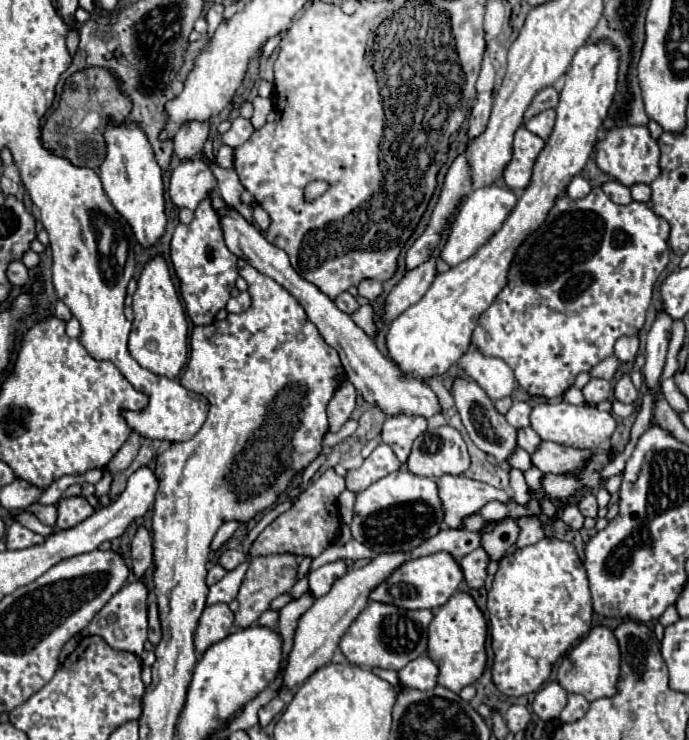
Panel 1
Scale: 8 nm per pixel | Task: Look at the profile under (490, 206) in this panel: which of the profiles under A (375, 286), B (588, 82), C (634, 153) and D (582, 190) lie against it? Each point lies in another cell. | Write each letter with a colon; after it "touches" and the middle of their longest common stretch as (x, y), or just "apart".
A: apart
B: touches (491, 237)
C: apart
D: apart

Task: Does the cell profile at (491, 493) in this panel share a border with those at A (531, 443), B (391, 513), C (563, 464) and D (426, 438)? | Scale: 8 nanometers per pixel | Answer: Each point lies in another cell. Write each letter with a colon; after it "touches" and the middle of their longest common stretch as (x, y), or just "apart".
A: apart
B: touches (441, 502)
C: apart
D: touches (449, 474)

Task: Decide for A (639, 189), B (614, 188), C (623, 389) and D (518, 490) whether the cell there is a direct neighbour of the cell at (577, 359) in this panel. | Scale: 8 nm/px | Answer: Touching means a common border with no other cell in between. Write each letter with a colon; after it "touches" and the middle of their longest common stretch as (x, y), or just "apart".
A: touches (641, 201)
B: touches (612, 200)
C: apart
D: apart

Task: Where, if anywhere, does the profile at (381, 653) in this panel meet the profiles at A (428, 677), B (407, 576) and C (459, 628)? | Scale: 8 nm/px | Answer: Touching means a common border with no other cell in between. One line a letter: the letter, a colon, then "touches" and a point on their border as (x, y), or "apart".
A: touches (411, 660)
B: touches (401, 607)
C: touches (427, 633)

